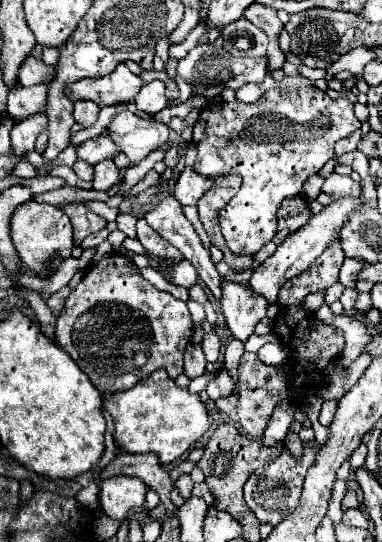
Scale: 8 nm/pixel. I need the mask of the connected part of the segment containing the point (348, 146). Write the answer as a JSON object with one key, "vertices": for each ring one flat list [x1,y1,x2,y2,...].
{"vertices":[[355,130,351,136,339,140,339,144,335,144,335,154,337,154,337,156,343,156,343,154,347,154,347,152,355,152,361,136,363,136,361,130]]}

